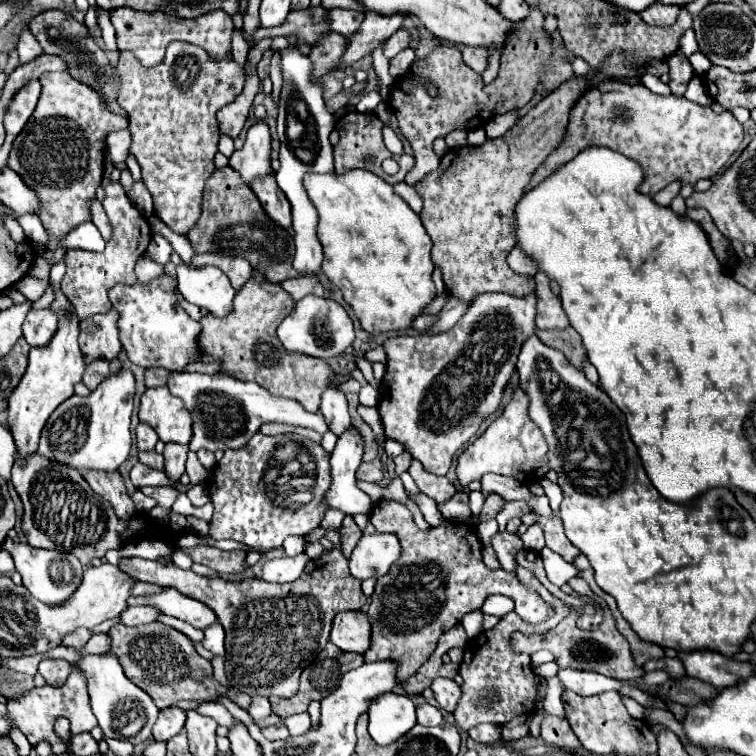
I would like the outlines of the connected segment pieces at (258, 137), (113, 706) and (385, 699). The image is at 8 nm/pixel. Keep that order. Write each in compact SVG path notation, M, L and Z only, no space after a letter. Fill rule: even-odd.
M264 121L254 123L248 129L246 143L240 151L230 157L230 167L236 169L244 183L256 177L266 177L272 173L270 167L270 131Z
M104 653L104 655L84 655L76 667L82 671L82 675L86 677L86 687L88 687L88 697L90 697L90 707L92 707L92 713L96 715L98 719L98 725L100 729L104 731L106 737L114 737L114 739L124 739L124 741L130 741L130 743L144 743L150 739L152 735L152 725L156 723L158 719L158 707L154 705L152 697L148 697L146 691L142 691L140 687L136 687L122 671L122 665L120 661L116 659L116 655L112 653ZM132 701L138 701L138 707L142 709L142 713L146 715L146 723L140 727L138 733L132 733L130 737L128 735L122 735L120 729L114 729L114 715L120 713L120 709L126 705L126 703L132 703Z
M384 693L372 701L368 711L368 731L378 745L392 745L414 725L416 713L408 695Z

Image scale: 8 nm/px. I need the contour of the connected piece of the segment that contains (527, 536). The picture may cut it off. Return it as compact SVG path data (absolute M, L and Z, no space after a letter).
M538 525L528 527L528 531L520 539L524 543L524 549L530 549L530 551L542 551L544 549L544 543L540 543L540 527Z

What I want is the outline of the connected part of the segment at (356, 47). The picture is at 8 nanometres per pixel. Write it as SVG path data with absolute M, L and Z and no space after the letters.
M366 11L366 19L356 35L350 37L348 49L342 55L340 67L346 67L362 57L370 55L376 45L394 35L408 15L376 15L376 11Z

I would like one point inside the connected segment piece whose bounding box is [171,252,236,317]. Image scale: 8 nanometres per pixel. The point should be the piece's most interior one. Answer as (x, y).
(208, 287)

